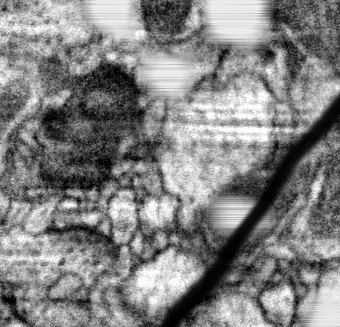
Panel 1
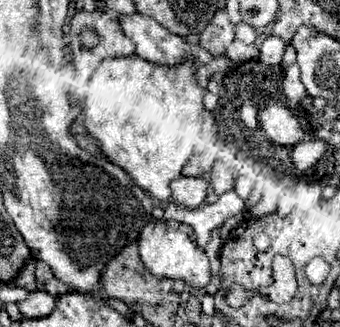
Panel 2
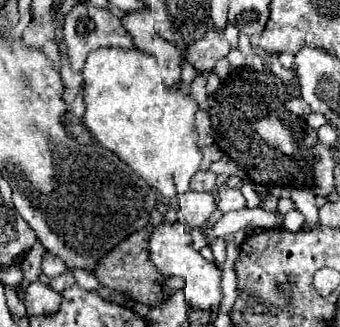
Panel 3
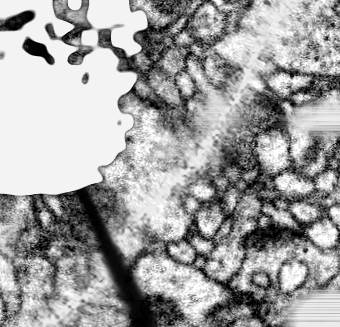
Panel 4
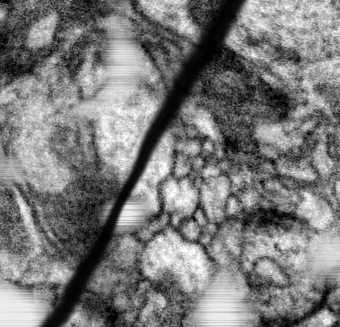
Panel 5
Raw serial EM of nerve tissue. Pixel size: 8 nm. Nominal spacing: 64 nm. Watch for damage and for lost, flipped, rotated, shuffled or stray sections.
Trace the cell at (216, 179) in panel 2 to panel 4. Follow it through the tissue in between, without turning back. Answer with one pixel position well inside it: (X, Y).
(207, 219)

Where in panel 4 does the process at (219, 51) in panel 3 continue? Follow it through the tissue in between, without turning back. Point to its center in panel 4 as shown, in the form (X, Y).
(172, 60)

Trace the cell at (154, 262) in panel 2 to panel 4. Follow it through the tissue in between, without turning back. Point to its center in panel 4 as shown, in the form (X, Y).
(173, 293)

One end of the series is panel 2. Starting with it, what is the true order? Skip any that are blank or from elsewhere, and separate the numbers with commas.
2, 3, 1, 5, 4

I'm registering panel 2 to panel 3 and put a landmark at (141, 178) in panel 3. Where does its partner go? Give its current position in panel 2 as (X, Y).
(136, 187)

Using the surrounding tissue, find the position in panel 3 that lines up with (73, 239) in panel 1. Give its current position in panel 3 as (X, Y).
(280, 240)

